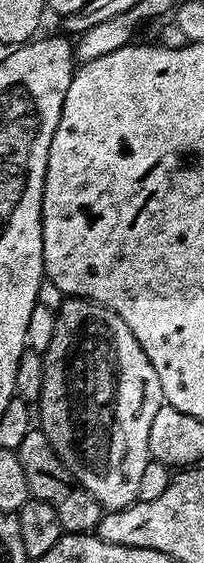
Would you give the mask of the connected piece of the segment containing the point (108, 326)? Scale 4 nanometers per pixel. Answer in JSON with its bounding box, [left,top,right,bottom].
[39,298,165,512]

